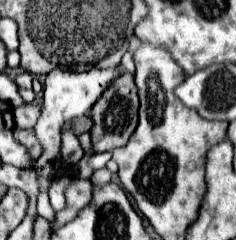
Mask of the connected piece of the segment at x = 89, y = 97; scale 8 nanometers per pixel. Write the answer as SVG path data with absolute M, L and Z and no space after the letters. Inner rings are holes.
M120 66L118 68L92 68L88 72L76 74L76 72L62 72L62 70L52 70L46 76L44 84L44 102L42 102L42 116L38 118L34 126L34 134L42 146L40 158L34 162L34 172L38 178L40 194L38 194L38 216L46 218L48 222L54 222L54 210L48 200L48 186L52 176L60 170L62 166L62 154L60 154L60 128L66 120L84 116L90 112L90 108L96 104L96 100L110 88L110 84L120 76Z

